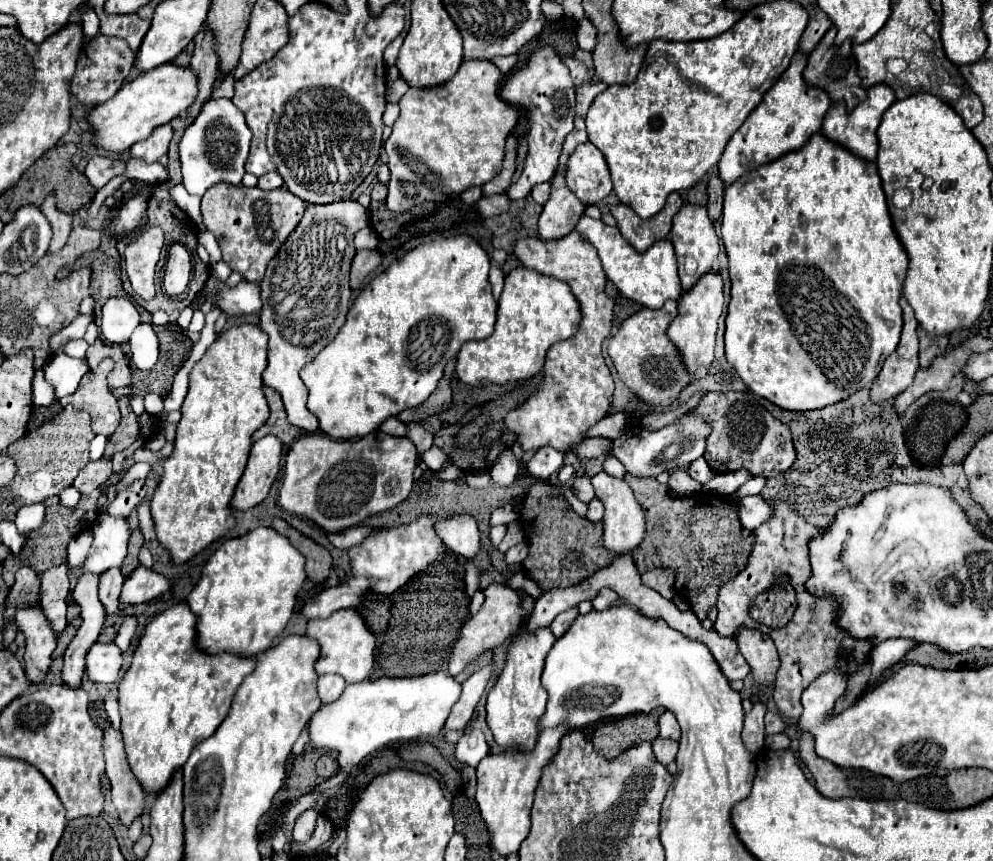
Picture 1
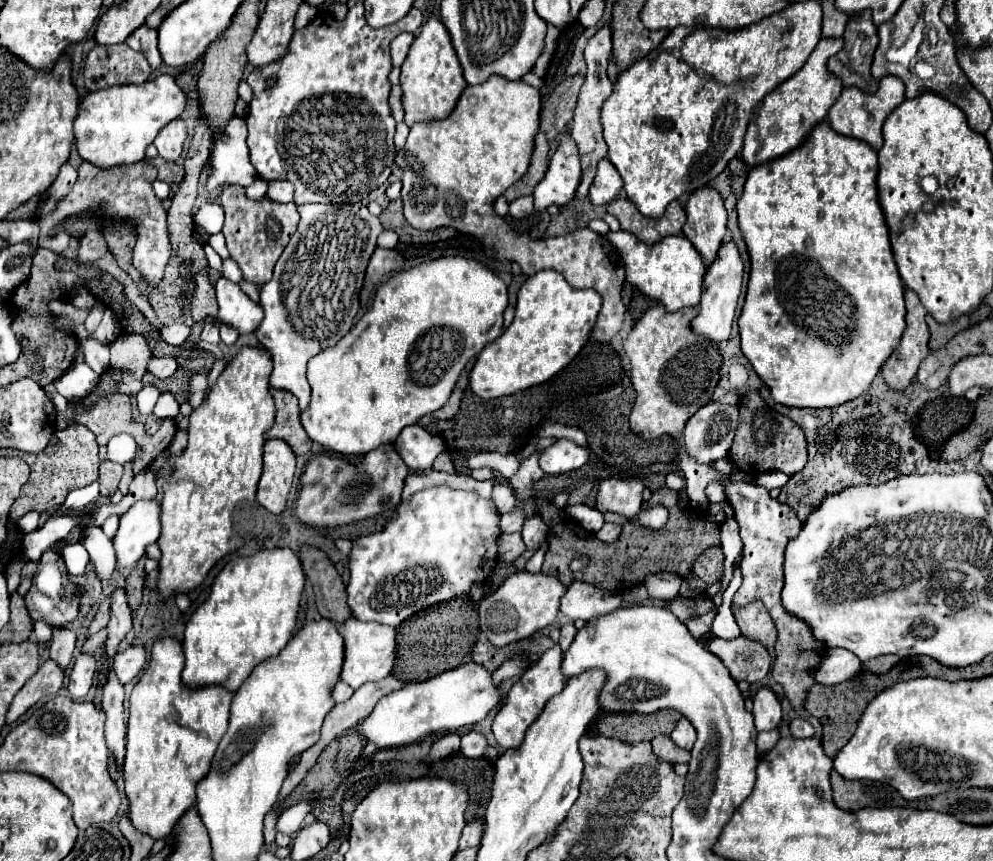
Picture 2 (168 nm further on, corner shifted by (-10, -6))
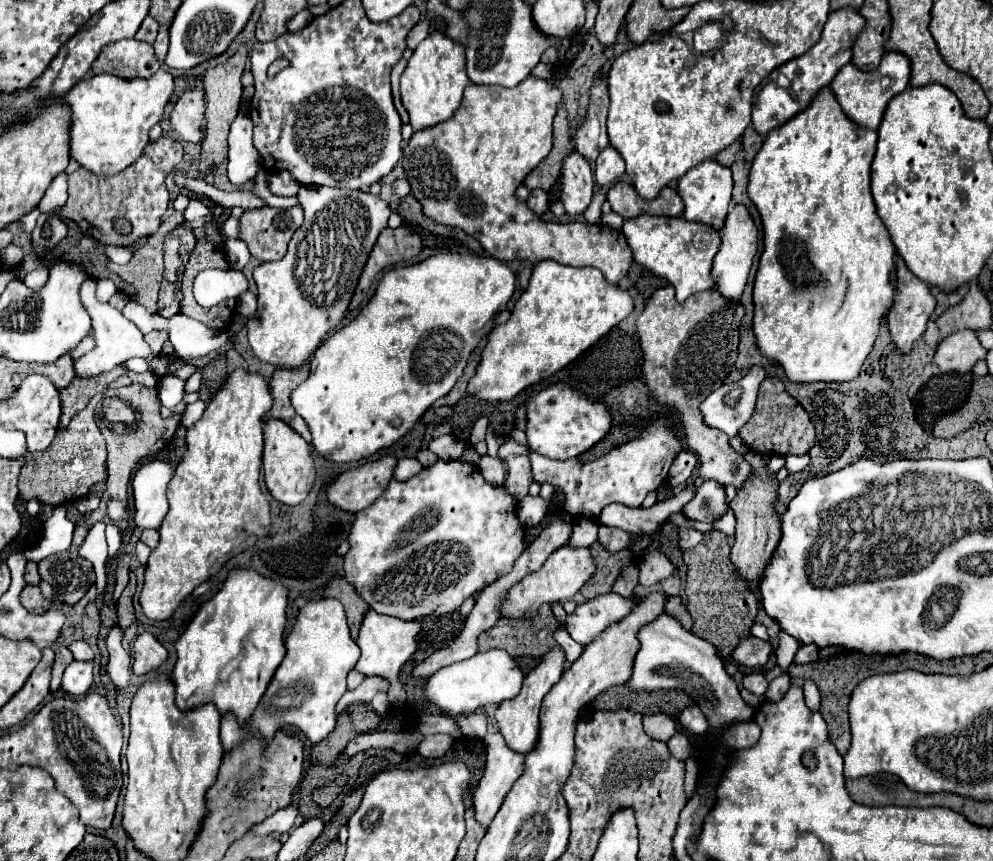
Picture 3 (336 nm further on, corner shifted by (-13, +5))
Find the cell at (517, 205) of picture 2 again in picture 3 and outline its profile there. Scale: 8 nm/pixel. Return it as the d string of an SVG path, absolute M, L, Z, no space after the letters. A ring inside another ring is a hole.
M532 190L532 194L530 194L530 198L526 200L526 204L528 204L538 216L542 216L542 214L548 212L548 196L546 196L544 190Z

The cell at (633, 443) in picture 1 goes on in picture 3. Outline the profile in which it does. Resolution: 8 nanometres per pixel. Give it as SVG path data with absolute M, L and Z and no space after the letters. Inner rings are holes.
M754 366L742 380L734 384L724 384L714 390L700 406L706 424L710 428L726 432L730 438L736 436L746 420L750 420L750 416L754 414L756 394L764 378L764 368Z

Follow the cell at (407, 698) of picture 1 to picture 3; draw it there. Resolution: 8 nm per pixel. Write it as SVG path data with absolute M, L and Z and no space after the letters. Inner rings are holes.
M488 650L488 652L478 652L468 660L450 664L450 666L438 670L436 674L432 674L426 680L424 696L444 712L472 714L480 706L500 704L504 700L518 696L518 692L522 688L522 680L524 680L524 672L520 670L516 660L508 652Z

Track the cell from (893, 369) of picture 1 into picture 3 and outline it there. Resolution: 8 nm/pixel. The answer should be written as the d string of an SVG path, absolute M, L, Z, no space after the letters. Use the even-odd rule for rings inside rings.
M896 256L896 298L890 306L890 312L888 312L888 326L890 326L890 334L892 334L892 340L896 342L898 350L902 352L910 352L912 344L924 334L926 330L926 324L930 320L930 314L936 306L936 298L932 296L930 292L930 286L924 282L924 280L918 280L918 276L914 276L904 260L900 256Z

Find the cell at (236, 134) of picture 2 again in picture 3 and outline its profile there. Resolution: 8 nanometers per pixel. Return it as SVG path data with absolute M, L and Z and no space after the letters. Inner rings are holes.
M240 112L230 126L228 134L228 178L232 184L242 186L256 178L260 172L260 154L252 144L252 118Z

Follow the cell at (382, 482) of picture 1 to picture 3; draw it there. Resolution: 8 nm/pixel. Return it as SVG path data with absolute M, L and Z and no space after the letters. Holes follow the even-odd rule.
M388 454L346 472L328 486L326 496L330 504L346 512L360 512L368 508L388 486L394 476L394 466L396 458Z

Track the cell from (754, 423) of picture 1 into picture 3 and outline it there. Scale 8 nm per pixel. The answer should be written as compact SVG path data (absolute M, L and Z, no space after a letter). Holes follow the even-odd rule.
M778 376L766 378L758 392L758 404L754 416L740 428L740 436L752 452L764 456L788 456L788 454L806 454L814 446L816 430L808 412L784 390L784 382Z

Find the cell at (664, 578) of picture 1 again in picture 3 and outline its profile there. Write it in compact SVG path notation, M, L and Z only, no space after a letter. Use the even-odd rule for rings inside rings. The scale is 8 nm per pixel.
M654 550L642 558L638 582L640 586L654 586L660 580L668 578L672 570L674 570L674 564L660 550Z

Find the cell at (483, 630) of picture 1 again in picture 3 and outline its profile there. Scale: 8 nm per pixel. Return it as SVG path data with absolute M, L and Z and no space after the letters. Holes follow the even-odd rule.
M566 544L558 552L552 552L552 556L544 562L544 566L538 572L528 574L520 584L516 584L510 590L506 604L502 604L502 616L534 618L534 614L542 604L552 604L556 600L560 602L572 600L572 596L594 576L594 572L596 572L596 566L594 566L590 548L572 548L570 544Z

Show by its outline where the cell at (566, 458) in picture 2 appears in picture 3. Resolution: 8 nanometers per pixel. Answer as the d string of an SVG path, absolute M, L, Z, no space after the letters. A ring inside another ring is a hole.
M562 382L550 384L548 388L530 396L526 400L526 414L528 414L528 428L526 428L528 448L554 460L580 456L582 452L590 450L596 442L600 442L612 426L612 414L602 402L590 400L586 394Z

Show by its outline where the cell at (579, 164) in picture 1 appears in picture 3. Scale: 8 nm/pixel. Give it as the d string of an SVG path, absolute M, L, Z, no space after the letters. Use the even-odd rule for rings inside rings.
M606 146L596 160L596 168L594 168L596 182L600 186L608 186L616 182L622 174L624 174L624 158L612 146Z

